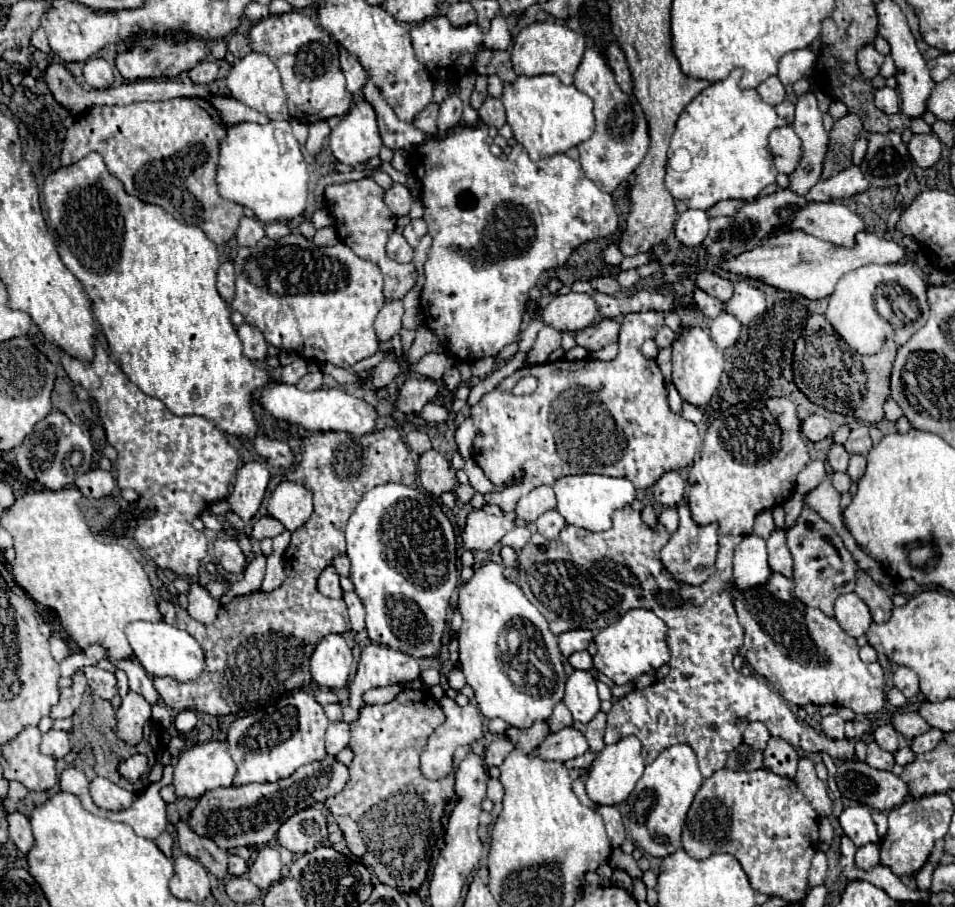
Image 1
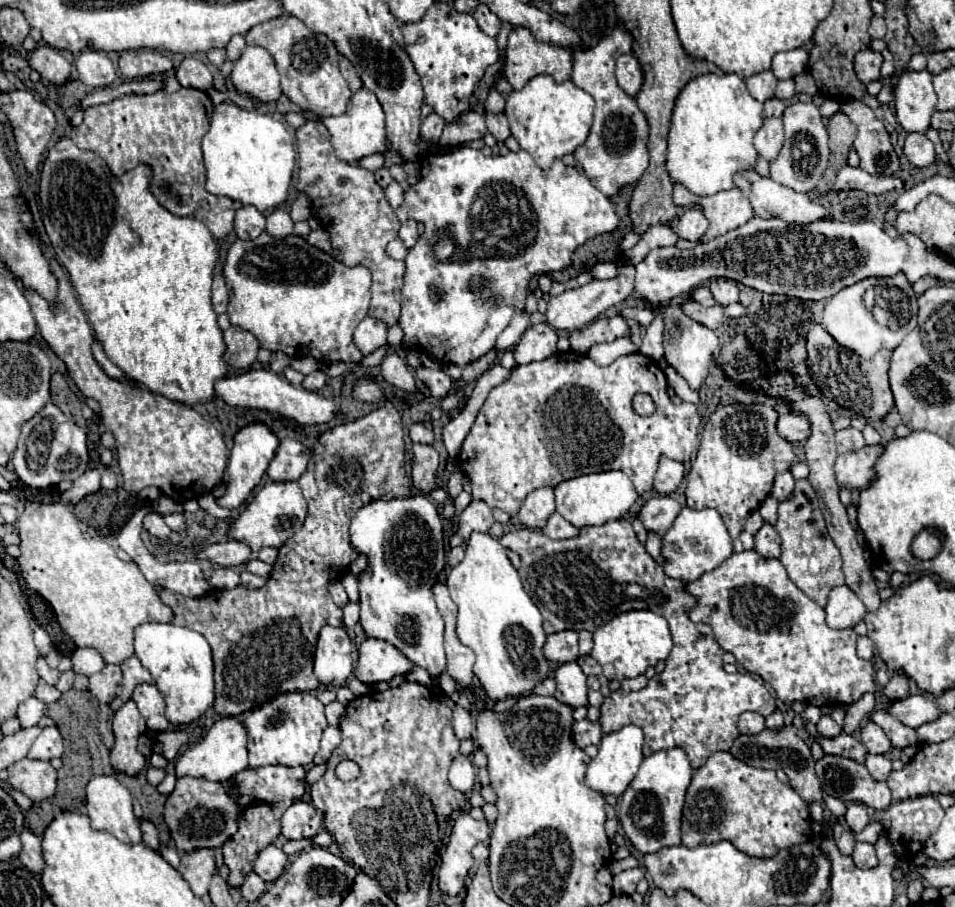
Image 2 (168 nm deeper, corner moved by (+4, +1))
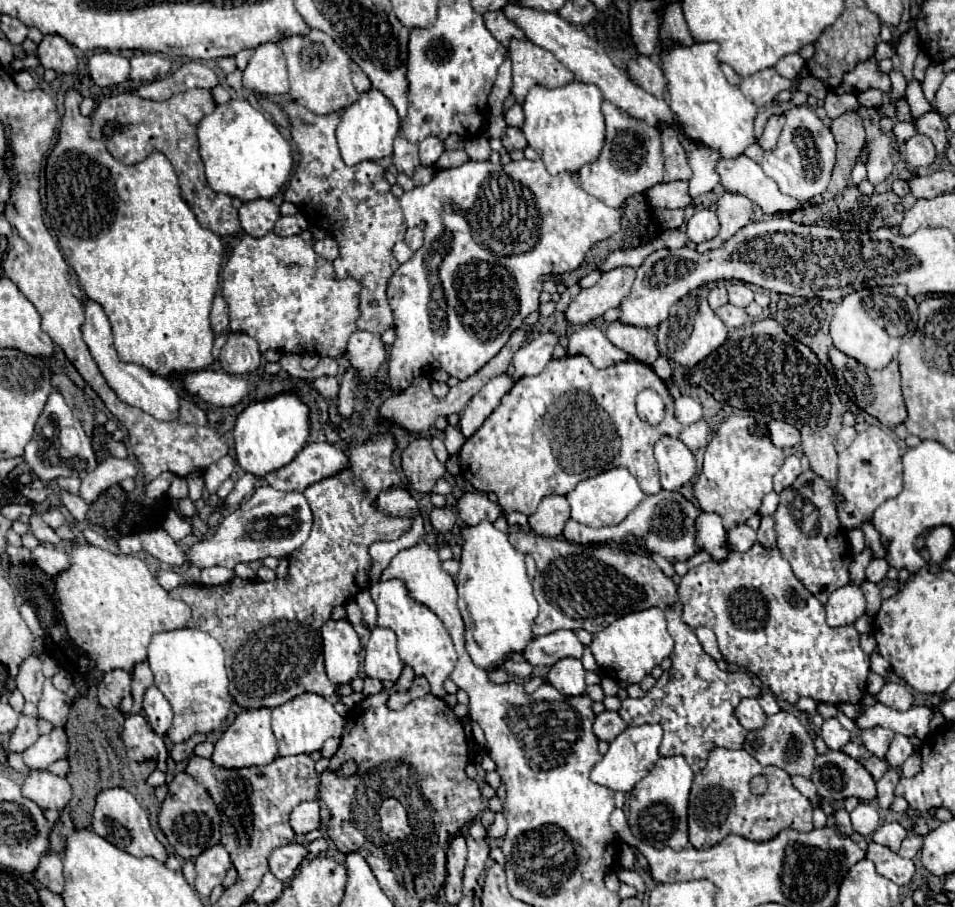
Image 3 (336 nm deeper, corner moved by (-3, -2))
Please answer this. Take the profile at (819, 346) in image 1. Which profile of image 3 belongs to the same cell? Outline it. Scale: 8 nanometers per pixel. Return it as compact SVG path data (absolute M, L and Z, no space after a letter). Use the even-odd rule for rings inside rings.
M831 348L829 352L831 362L835 366L837 372L837 380L843 388L843 392L865 412L869 412L871 416L875 416L881 424L895 428L897 424L903 424L907 418L907 410L903 404L903 396L901 396L901 382L899 382L899 368L897 362L891 362L887 368L883 370L867 370L865 366L861 366L857 360L845 356L843 352L839 352L837 348Z

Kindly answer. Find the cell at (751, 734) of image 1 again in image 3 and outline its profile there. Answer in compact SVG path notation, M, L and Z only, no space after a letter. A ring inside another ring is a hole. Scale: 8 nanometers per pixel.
M743 698L739 702L739 706L735 708L735 716L737 716L739 724L747 730L759 730L767 720L765 712L761 710L761 706L755 698Z

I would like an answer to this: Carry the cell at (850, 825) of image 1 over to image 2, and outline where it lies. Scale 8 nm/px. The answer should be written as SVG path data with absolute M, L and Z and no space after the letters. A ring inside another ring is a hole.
M848 803L848 811L846 811L844 819L852 833L860 833L870 823L866 805L862 805L862 803Z

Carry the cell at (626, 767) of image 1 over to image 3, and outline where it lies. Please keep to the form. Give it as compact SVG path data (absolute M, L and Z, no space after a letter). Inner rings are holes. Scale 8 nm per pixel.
M643 724L643 726L631 726L625 732L621 732L611 744L607 754L603 756L603 760L599 760L593 770L591 770L591 778L597 784L603 784L611 790L619 790L619 792L631 792L633 786L645 778L655 762L659 760L659 744L661 744L661 736L663 730L657 724Z

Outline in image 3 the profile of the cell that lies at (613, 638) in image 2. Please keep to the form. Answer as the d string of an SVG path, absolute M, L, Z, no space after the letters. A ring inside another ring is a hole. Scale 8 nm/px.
M655 606L649 610L639 610L617 618L613 624L593 634L589 644L597 666L611 678L623 680L627 684L637 684L645 674L649 674L663 658L673 652L673 638L667 632L665 614Z

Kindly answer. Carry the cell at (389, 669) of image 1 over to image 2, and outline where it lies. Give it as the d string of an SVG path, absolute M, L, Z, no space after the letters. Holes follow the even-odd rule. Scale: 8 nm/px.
M366 639L360 645L360 659L356 665L356 679L366 685L390 681L396 675L404 675L412 669L412 661L406 659L394 645L380 639Z

